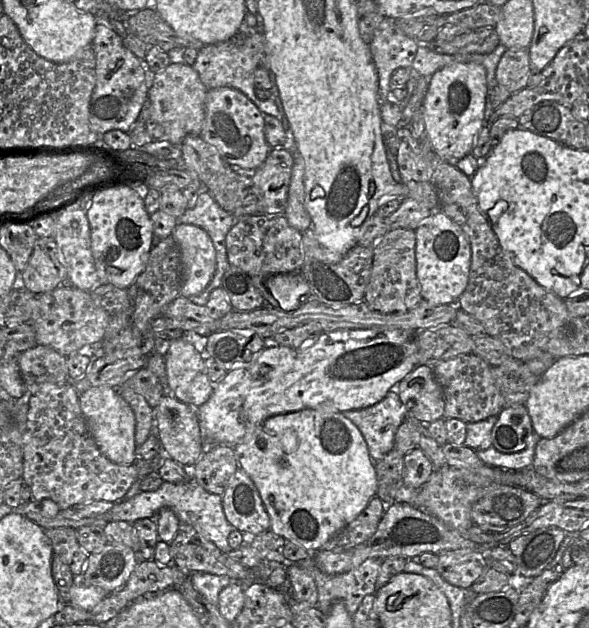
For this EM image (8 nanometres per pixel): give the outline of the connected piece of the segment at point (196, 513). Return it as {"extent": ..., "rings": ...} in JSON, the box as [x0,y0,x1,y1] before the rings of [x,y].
{"extent":[96,452,234,553],"rings":[[[163,452],[154,456],[151,460],[145,460],[136,456],[136,466],[138,468],[138,480],[135,481],[124,497],[114,503],[113,507],[103,513],[96,515],[107,521],[127,521],[133,523],[138,519],[154,518],[162,508],[171,509],[179,521],[190,524],[204,538],[213,542],[223,553],[232,550],[228,544],[228,536],[234,527],[228,522],[222,507],[221,496],[206,491],[194,479],[184,483],[171,483],[164,481],[160,488],[155,491],[141,491],[139,480],[147,474],[158,471],[163,460]]]}

